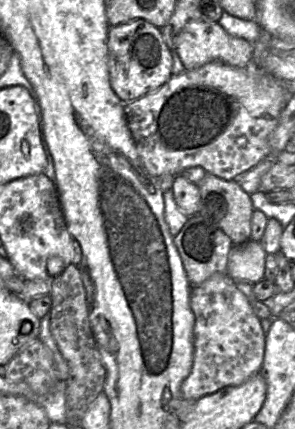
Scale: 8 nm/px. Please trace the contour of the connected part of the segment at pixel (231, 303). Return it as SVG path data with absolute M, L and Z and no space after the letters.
M216 273L191 289L191 309L195 316L193 366L181 385L181 396L189 400L238 386L261 372L266 333L247 297L227 273Z

